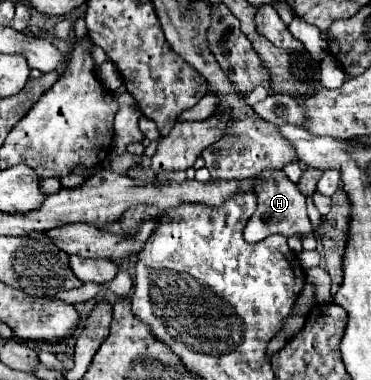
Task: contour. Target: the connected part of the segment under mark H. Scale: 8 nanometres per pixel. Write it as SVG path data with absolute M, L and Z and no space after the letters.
M268 169L268 171L260 173L256 179L256 185L254 185L254 193L258 197L258 209L244 229L244 239L248 243L258 243L274 233L284 235L284 237L292 237L292 235L300 237L300 235L312 233L312 225L310 225L310 219L306 213L306 197L286 177L284 171Z

